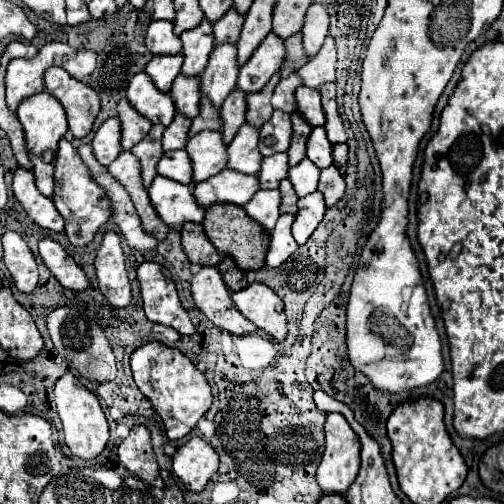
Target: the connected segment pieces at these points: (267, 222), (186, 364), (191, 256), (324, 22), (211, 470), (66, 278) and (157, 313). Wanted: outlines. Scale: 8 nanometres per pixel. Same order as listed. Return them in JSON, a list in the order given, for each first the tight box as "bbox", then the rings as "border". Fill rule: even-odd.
[{"bbox":[244,191,280,231],"border":[[[258,191],[254,193],[254,197],[244,205],[244,209],[248,211],[250,219],[254,219],[256,223],[260,223],[266,231],[272,231],[276,225],[276,219],[280,217],[280,191]]]},{"bbox":[130,341,212,441],"border":[[[152,341],[138,347],[130,355],[130,365],[138,389],[144,393],[144,397],[152,403],[156,413],[162,417],[168,439],[174,441],[188,435],[202,419],[202,415],[210,409],[212,393],[206,377],[178,349]]]},{"bbox":[182,223,220,265],"border":[[[186,223],[182,227],[182,247],[190,263],[196,265],[218,265],[220,263],[220,253],[214,249],[214,245],[208,241],[204,227],[198,223]]]},{"bbox":[302,5,328,57],"border":[[[310,5],[306,11],[304,27],[302,27],[302,45],[308,57],[320,51],[324,37],[328,35],[328,13],[322,5]]]},{"bbox":[172,437,218,491],"border":[[[192,437],[172,457],[174,475],[188,491],[202,491],[210,477],[218,471],[218,453],[200,437]]]},{"bbox":[38,239,88,291],"border":[[[40,239],[38,243],[40,257],[44,265],[52,271],[58,283],[72,291],[84,291],[88,287],[88,279],[84,271],[74,263],[74,259],[64,251],[64,247],[52,239]]]},{"bbox":[138,263,196,335],"border":[[[142,263],[138,267],[138,283],[144,301],[144,313],[150,321],[174,327],[180,335],[192,335],[196,331],[186,309],[180,305],[174,281],[164,277],[162,265]]]}]

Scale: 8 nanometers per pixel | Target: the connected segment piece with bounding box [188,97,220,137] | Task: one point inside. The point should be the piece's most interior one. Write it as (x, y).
(208, 118)

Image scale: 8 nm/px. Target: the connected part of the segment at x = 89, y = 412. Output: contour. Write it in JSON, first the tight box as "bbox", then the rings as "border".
{"bbox":[54,373,108,459],"border":[[[66,373],[62,379],[58,379],[54,387],[54,395],[56,395],[56,409],[64,425],[66,445],[70,447],[72,455],[80,459],[98,457],[108,443],[108,421],[104,417],[98,397],[92,391],[88,391],[72,373]]]}

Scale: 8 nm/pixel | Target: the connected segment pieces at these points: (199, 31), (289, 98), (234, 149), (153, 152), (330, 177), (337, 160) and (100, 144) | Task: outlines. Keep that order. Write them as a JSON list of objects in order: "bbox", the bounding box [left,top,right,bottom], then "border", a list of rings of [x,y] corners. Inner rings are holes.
[{"bbox":[180,19,214,77],"border":[[[202,19],[202,23],[190,31],[184,31],[180,35],[182,39],[182,75],[196,77],[204,71],[208,63],[208,55],[214,49],[214,37],[212,37],[212,23],[208,19]]]},{"bbox":[272,73,302,113],"border":[[[290,73],[288,77],[280,79],[280,83],[276,85],[274,95],[272,95],[272,107],[280,109],[280,111],[286,111],[286,113],[294,113],[296,111],[294,91],[300,85],[302,85],[302,81],[300,81],[300,77],[296,73]]]},{"bbox":[228,125,260,175],"border":[[[242,125],[232,143],[228,145],[228,169],[256,175],[260,169],[260,151],[258,151],[258,129]]]},{"bbox":[132,125,164,189],"border":[[[152,125],[150,133],[138,145],[132,147],[132,155],[142,165],[142,185],[144,185],[144,189],[148,189],[152,179],[156,177],[156,163],[158,163],[158,159],[164,153],[162,145],[160,145],[162,131],[164,131],[162,125]]]},{"bbox":[318,165,344,207],"border":[[[332,165],[320,171],[320,181],[318,181],[318,191],[324,195],[324,201],[328,207],[332,207],[336,201],[340,201],[340,197],[344,195],[344,179],[340,175],[340,171]]]},{"bbox":[332,145,348,173],"border":[[[334,145],[332,147],[332,157],[334,157],[334,165],[344,173],[346,161],[348,161],[348,145]]]},{"bbox":[92,117,122,165],"border":[[[116,117],[106,119],[98,127],[98,131],[92,139],[92,149],[94,149],[94,157],[98,159],[100,165],[110,165],[122,153],[120,129],[118,129],[118,119]]]}]

